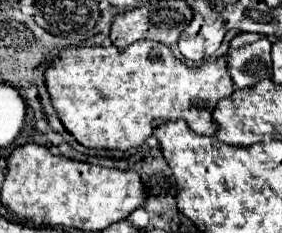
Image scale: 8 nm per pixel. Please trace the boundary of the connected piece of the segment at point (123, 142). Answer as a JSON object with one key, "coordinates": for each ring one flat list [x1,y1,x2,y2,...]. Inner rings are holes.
{"coordinates":[[138,41,126,49,102,46,76,46,62,51,60,59,48,67,46,85,52,97,52,103,62,119,64,127,76,137,78,143,92,149,118,149,128,151,132,147,142,147,144,141,152,135,154,119,186,119,190,129,198,135,216,135,218,125,212,121,212,111,220,99,230,97,234,83,228,73,228,55,218,57,216,61,190,67,184,61,176,59,170,49,158,41]]}

